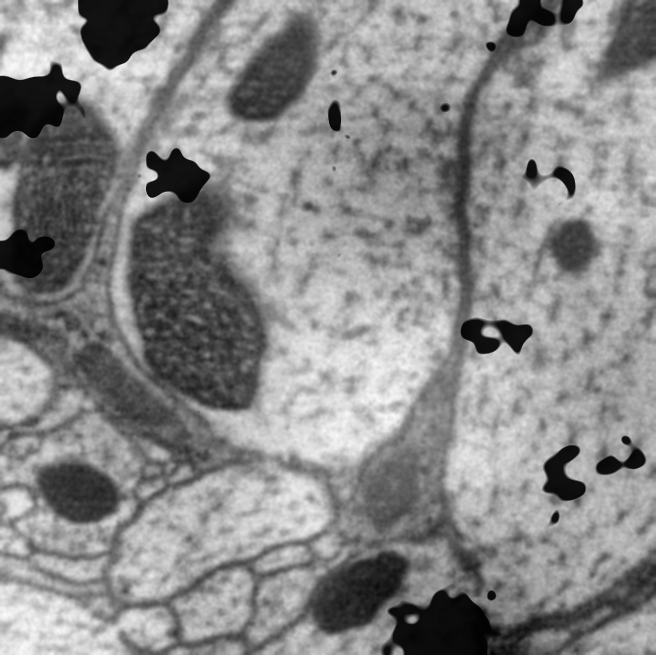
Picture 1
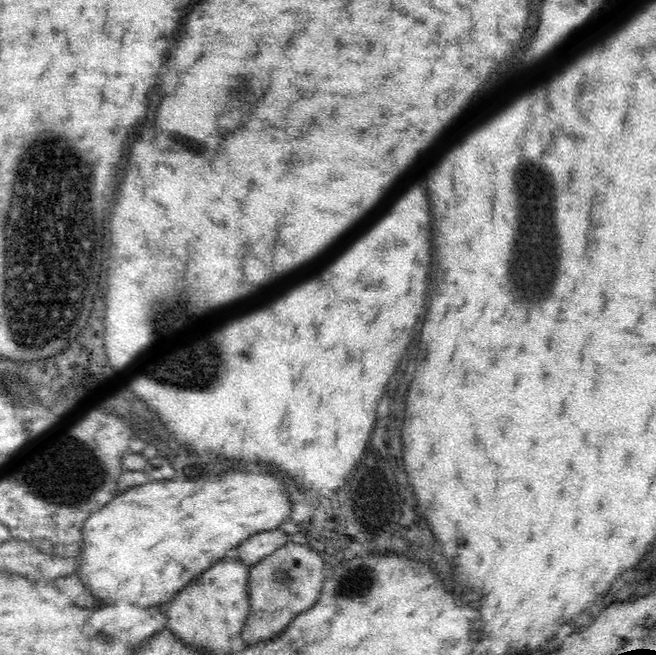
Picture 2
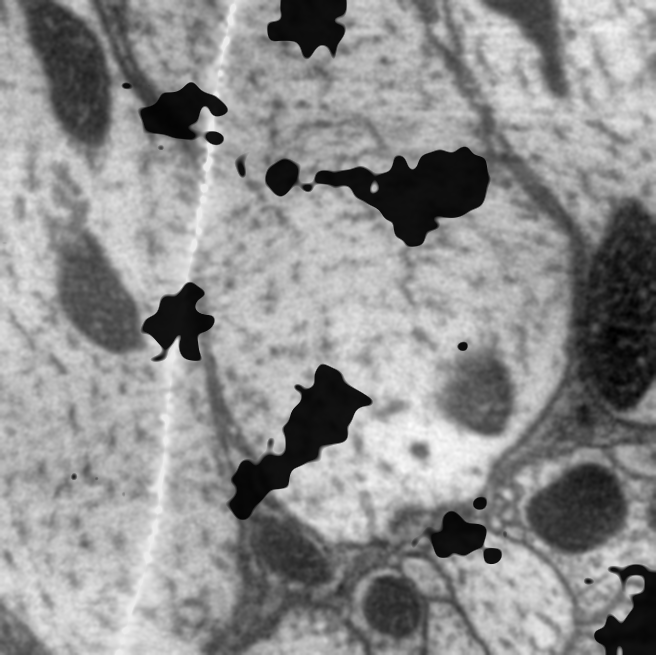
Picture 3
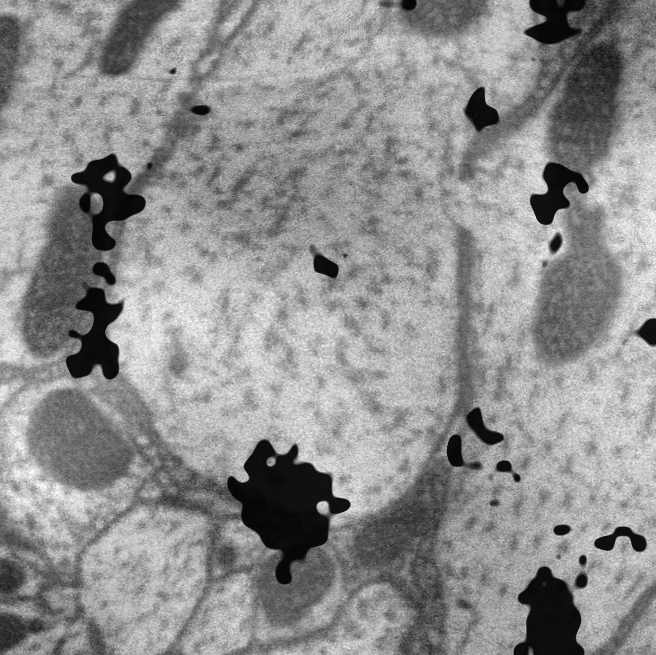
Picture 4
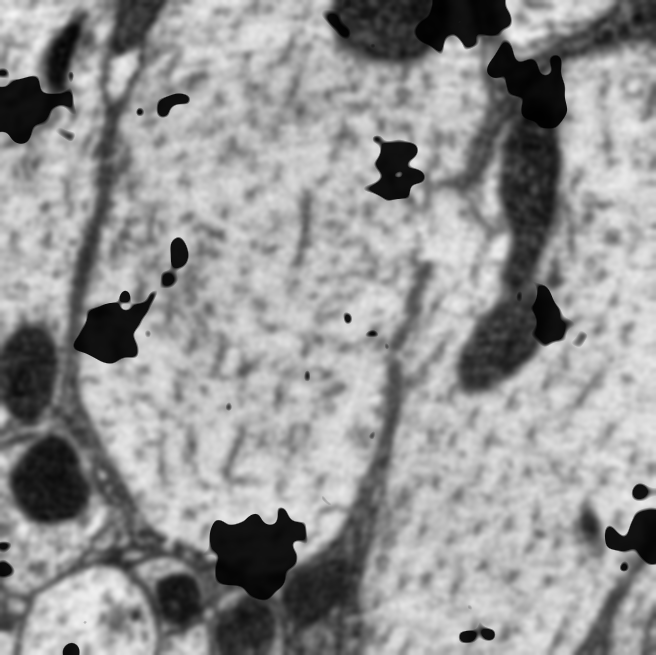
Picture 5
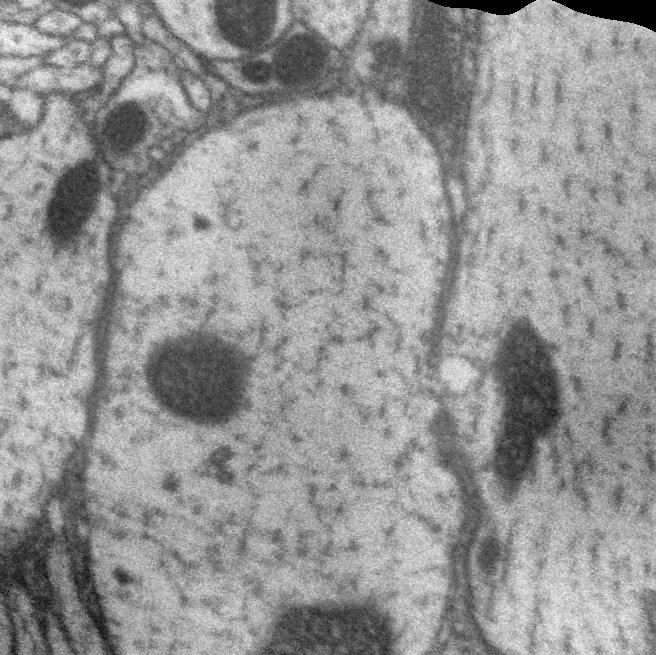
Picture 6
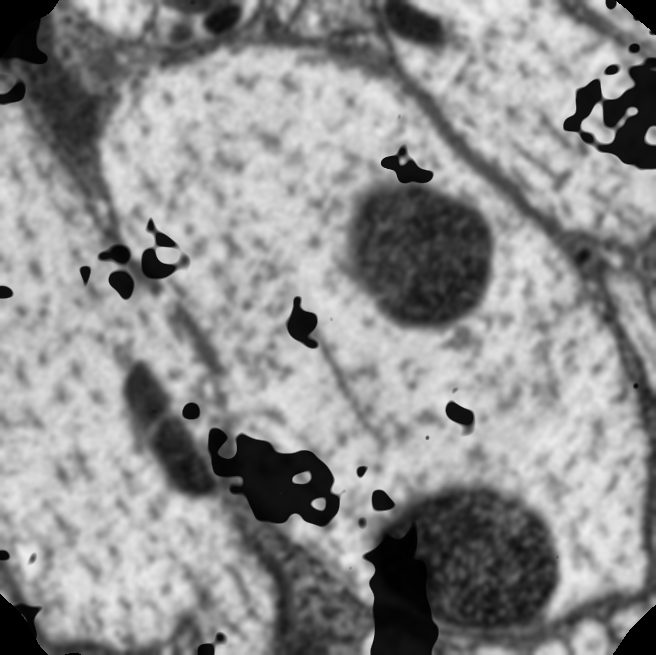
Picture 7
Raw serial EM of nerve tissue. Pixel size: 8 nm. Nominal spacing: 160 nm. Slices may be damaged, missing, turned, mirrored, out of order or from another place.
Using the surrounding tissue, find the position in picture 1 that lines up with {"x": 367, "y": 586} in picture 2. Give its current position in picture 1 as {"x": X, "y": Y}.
{"x": 363, "y": 597}

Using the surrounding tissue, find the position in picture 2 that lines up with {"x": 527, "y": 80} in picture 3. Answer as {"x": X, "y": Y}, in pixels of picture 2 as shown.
{"x": 119, "y": 39}

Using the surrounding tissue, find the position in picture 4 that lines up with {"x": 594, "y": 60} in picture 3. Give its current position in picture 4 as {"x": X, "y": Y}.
{"x": 86, "y": 25}

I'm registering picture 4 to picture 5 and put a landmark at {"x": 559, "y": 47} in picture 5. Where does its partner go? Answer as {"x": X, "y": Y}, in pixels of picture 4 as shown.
{"x": 609, "y": 51}

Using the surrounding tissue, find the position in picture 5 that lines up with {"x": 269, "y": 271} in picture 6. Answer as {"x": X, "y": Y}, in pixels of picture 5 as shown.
{"x": 221, "y": 411}

